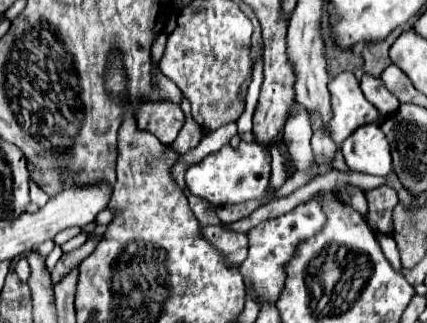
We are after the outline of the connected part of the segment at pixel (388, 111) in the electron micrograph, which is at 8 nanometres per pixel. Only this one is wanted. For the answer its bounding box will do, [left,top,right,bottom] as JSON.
[360,73,400,117]

